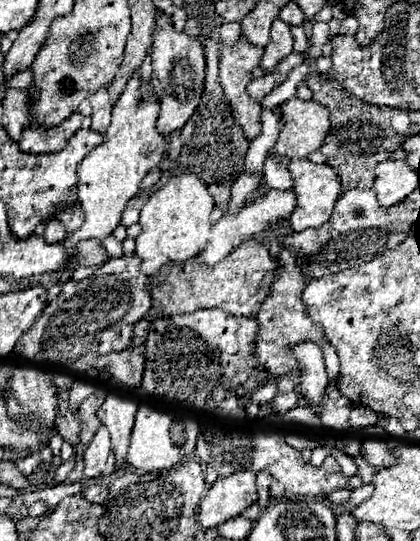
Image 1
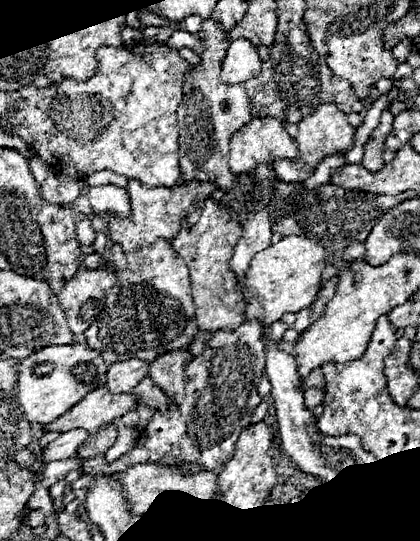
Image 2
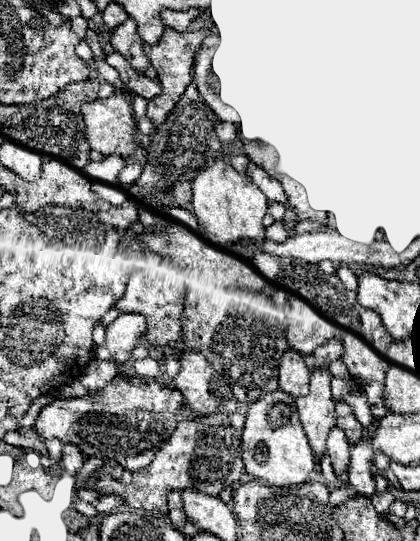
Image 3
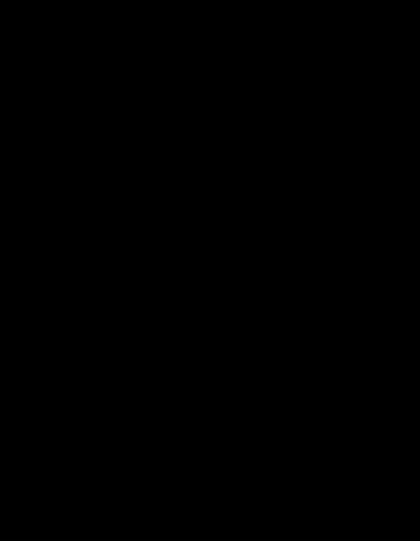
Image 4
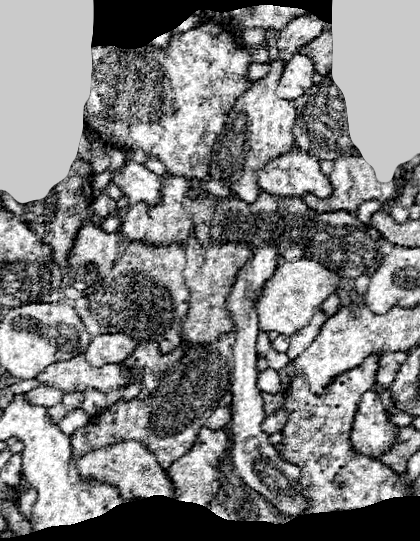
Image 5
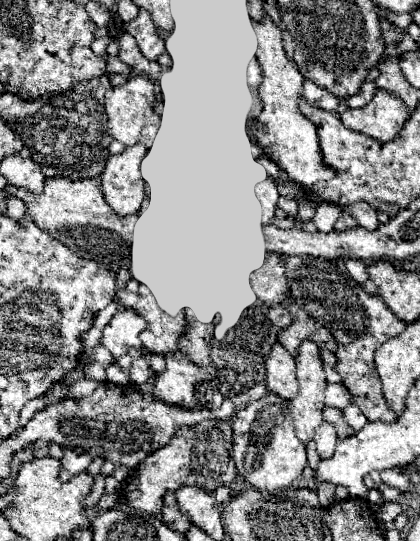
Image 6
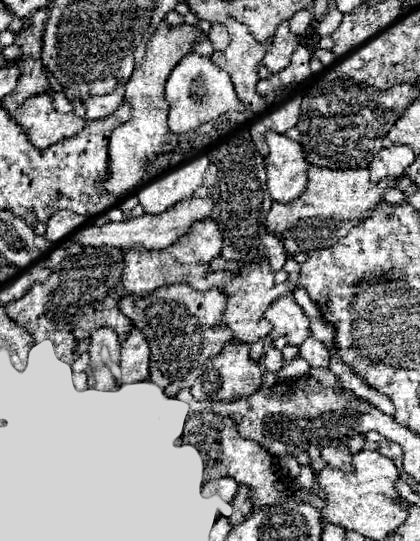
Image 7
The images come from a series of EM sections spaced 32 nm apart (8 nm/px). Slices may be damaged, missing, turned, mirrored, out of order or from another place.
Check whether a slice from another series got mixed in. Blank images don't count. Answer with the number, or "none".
none

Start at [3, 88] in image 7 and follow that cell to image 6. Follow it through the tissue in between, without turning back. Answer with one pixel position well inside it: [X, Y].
[419, 73]

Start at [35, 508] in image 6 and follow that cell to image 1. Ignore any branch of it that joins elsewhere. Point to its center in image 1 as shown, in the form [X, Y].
[403, 498]

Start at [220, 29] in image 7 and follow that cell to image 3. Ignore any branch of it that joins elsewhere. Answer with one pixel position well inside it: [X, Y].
[181, 20]

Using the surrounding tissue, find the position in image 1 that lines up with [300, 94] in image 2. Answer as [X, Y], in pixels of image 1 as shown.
[343, 136]

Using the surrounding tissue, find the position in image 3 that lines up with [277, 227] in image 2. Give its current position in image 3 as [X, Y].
[178, 202]

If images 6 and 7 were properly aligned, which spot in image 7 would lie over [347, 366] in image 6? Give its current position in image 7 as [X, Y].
[64, 354]

